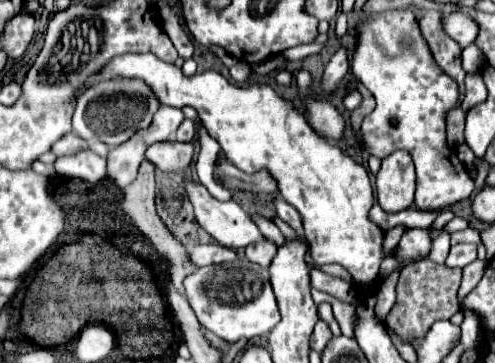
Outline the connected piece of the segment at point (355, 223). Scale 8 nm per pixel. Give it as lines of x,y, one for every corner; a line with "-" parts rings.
126,54
126,56
118,56
118,60
114,60
114,64
110,64
110,68
106,68
106,72
102,72
102,76
94,76
94,80
90,80
90,84
96,84
96,82
100,82
100,80
110,80
110,78
114,78
114,76
126,76
126,78
134,78
134,76
136,76
136,78
146,80
146,84
150,84
150,88
152,88
152,90
154,90
154,94
162,100
162,104
176,106
176,108
192,106
192,108
200,114
200,120
202,120
204,128
208,130
208,134
210,134
210,136
220,144
222,152
226,154
226,158
228,158
236,168
240,168
240,170
242,170
242,172
246,172
246,174
254,174
254,172
266,170
266,172
276,180
276,184
278,184
278,190
280,190
282,198
284,198
286,202
290,202
290,204
300,212
300,216
302,216
302,224
304,224
306,240
310,242
310,256
312,256
312,260
314,260
314,264
316,264
316,266
320,266
320,264
340,264
340,266
342,266
348,274
352,274
352,278
358,282
358,290
366,290
366,294
374,294
374,292
378,290
380,262
386,258
386,254
384,254
384,250
382,250
384,232
382,232
382,228
380,228
380,226
376,226
376,224
368,218
368,212
370,212
370,208
374,206
374,192
372,192
372,184
370,184
368,172
366,172
366,168
364,168
362,164
354,162
354,160
352,160
348,154
344,154
340,148
330,146
326,140
322,140
322,136
318,136
318,134
310,128
310,124
306,122
306,118
302,116
302,112
298,112
298,110
292,106
292,102
282,100
282,98
280,98
280,96
278,96
270,86
264,86
264,84
234,86
234,84
230,84
224,76
220,76
218,72
202,72
202,74
194,74
194,76
186,78
186,76
182,74
182,70
180,70
180,68
176,68
174,64
166,64
166,62
162,62
162,60
154,58
152,54

